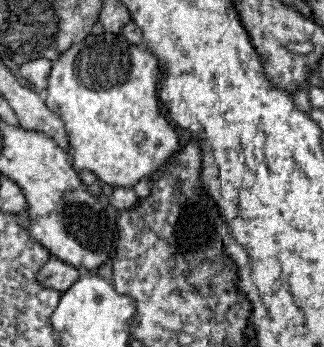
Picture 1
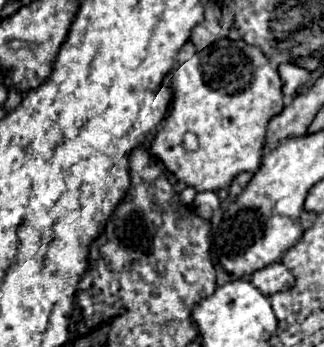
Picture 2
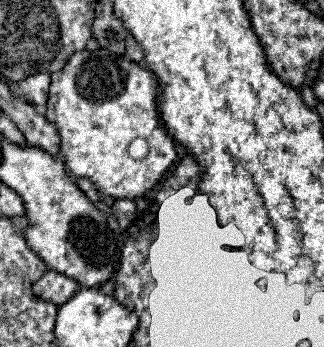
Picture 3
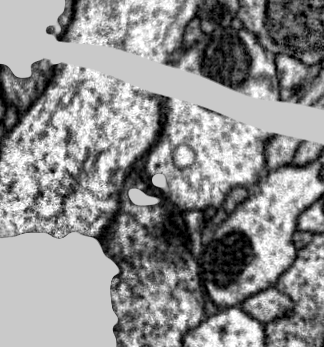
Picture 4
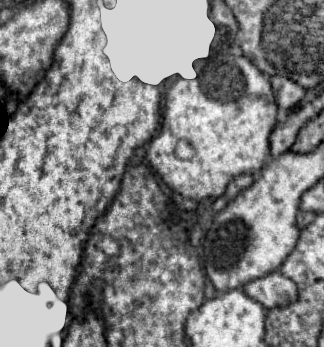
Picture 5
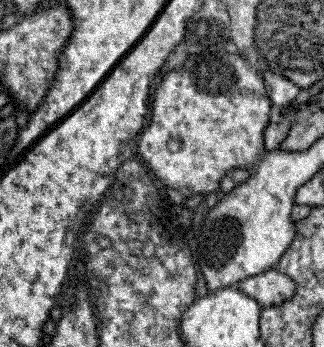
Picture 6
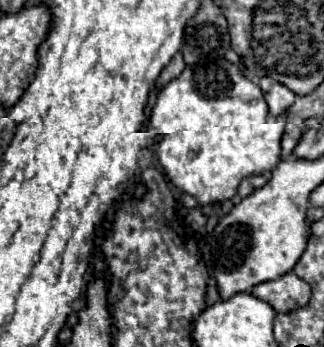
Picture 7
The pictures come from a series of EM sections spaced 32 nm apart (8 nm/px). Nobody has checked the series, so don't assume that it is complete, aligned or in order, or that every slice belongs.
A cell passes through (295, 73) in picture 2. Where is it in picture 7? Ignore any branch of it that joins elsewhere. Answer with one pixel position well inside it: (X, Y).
(280, 100)

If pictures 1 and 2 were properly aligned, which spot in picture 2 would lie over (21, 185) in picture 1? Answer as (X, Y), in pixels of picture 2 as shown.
(308, 189)

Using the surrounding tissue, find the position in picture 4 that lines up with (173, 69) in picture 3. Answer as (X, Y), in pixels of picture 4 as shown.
(152, 52)

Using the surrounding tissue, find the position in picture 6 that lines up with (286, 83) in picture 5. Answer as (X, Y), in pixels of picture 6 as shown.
(280, 78)

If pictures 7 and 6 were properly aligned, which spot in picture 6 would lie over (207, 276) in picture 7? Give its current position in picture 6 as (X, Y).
(193, 272)

